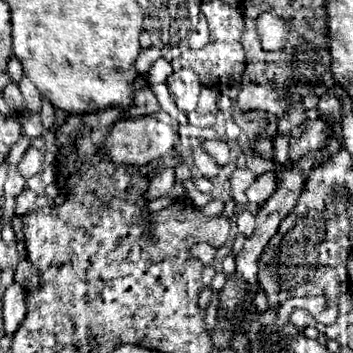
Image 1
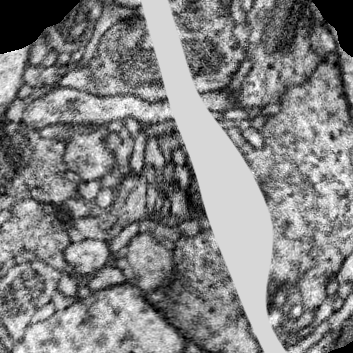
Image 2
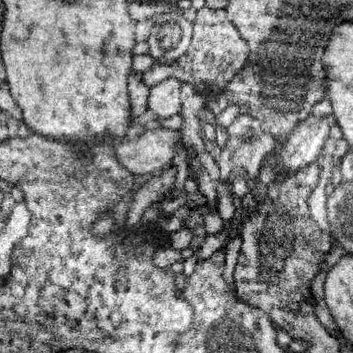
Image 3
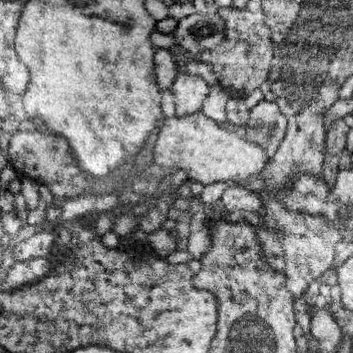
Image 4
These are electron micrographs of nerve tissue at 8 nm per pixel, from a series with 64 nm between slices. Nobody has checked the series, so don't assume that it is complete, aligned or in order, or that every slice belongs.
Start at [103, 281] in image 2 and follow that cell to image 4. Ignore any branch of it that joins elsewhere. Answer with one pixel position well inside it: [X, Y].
[166, 70]

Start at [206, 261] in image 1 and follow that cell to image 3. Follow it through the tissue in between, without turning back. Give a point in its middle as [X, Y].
[166, 257]

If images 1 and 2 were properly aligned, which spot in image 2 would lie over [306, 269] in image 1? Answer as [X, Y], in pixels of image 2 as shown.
[204, 45]

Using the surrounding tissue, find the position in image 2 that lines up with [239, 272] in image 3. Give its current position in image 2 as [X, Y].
[219, 79]

